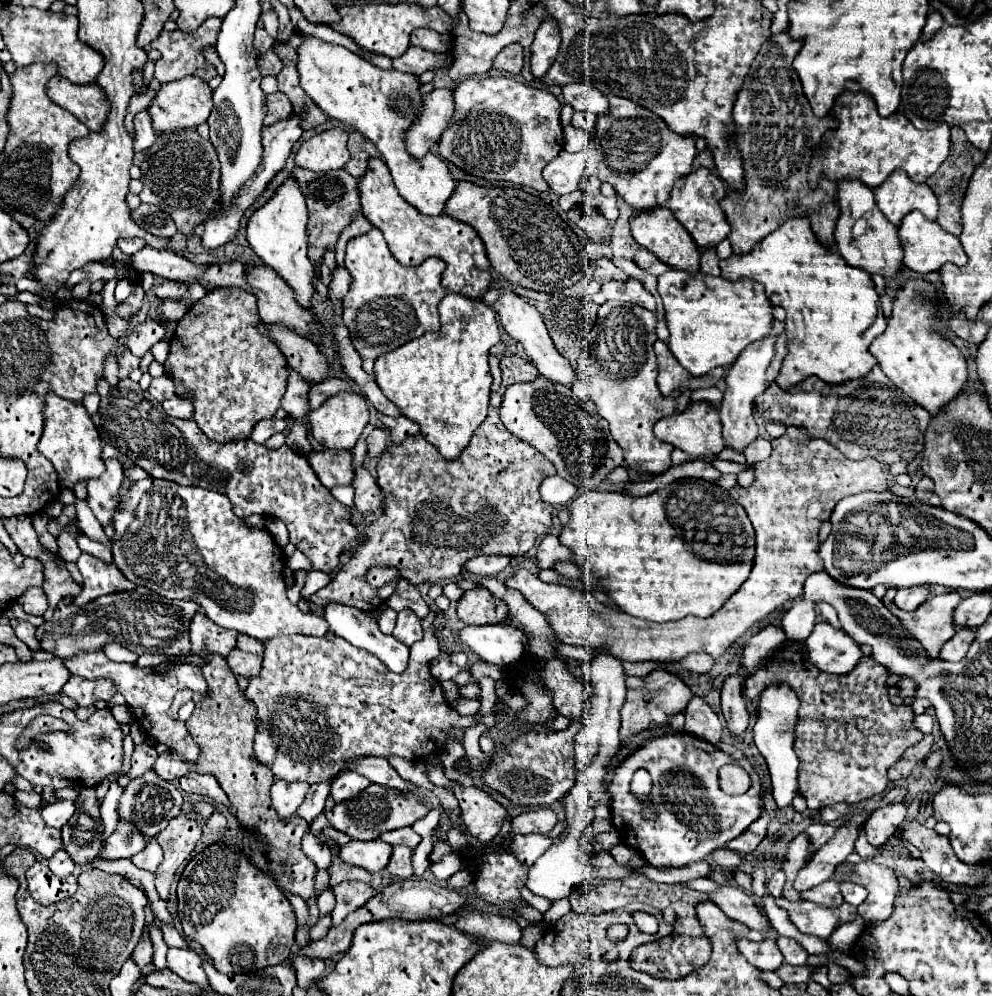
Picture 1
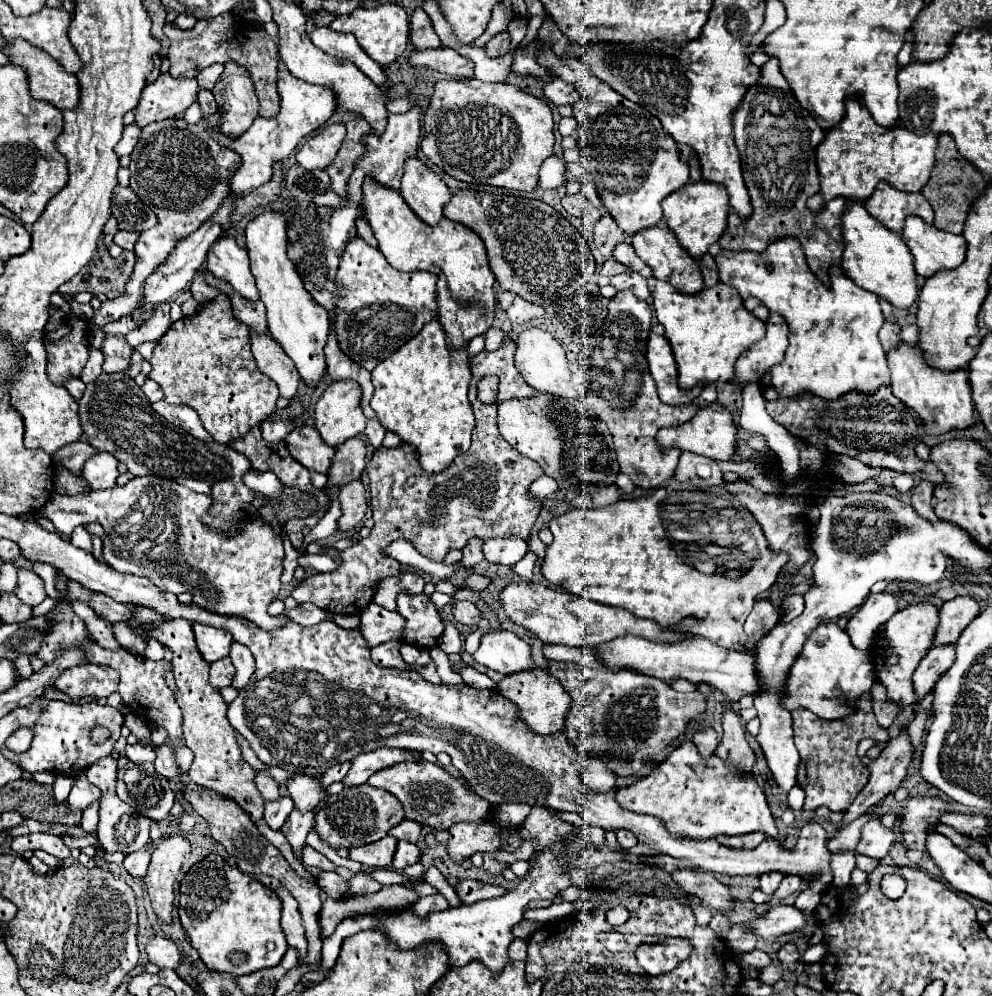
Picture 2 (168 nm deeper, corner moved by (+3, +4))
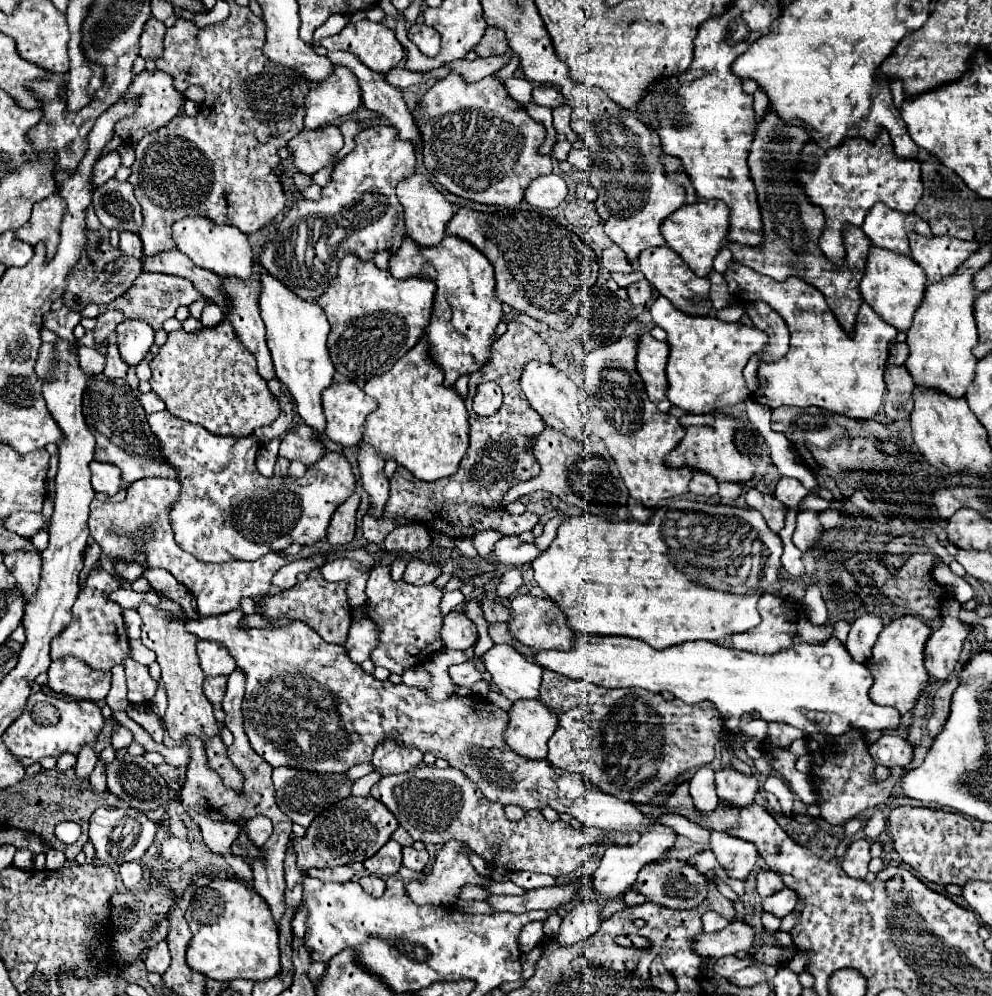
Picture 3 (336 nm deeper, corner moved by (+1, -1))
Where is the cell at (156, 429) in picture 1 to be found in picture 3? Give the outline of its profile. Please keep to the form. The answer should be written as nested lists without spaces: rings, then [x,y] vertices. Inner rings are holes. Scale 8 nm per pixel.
[[[105,375],[89,377],[85,393],[83,393],[83,415],[97,441],[95,461],[117,465],[121,469],[121,477],[123,477],[125,485],[131,485],[143,477],[175,477],[175,469],[171,469],[169,465],[163,465],[163,461],[159,461],[159,451],[155,449],[155,439],[151,437],[151,431],[147,429],[147,415],[139,403],[137,395],[139,393],[133,391],[125,383],[125,379],[109,379]]]

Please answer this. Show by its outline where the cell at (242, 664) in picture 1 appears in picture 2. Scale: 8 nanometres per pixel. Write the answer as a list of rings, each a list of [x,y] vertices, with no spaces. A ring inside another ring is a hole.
[[[221,658],[217,662],[211,664],[211,672],[209,672],[209,682],[215,686],[215,688],[223,688],[223,686],[231,686],[235,678],[235,668],[233,668],[233,662],[231,658]]]

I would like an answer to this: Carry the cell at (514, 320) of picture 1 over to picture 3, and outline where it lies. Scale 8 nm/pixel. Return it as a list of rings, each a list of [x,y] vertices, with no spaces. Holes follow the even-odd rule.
[[[533,361],[523,371],[521,389],[527,395],[527,401],[531,403],[531,407],[543,417],[543,421],[547,425],[551,425],[555,431],[561,431],[563,435],[567,435],[571,439],[585,441],[583,427],[589,421],[589,409],[587,409],[585,399],[581,397],[581,393],[577,389],[577,385],[569,377],[565,377],[553,365],[541,365],[541,363]]]

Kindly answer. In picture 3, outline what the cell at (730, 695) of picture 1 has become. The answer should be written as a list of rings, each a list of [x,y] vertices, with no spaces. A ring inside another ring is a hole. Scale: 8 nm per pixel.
[[[733,769],[715,773],[715,787],[717,787],[717,797],[719,797],[721,805],[739,807],[739,809],[751,805],[755,799],[755,793],[759,789],[757,779],[753,775],[745,777]]]

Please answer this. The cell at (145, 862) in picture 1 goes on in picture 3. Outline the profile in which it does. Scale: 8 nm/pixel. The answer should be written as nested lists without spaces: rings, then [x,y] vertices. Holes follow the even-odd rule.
[[[121,863],[119,865],[119,879],[127,889],[135,889],[143,879],[143,867],[139,863]]]

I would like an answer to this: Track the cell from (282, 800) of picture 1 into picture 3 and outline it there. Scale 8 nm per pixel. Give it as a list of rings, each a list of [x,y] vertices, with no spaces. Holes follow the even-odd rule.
[[[253,817],[251,821],[247,821],[243,825],[243,831],[245,835],[249,837],[249,841],[255,845],[255,847],[261,847],[263,841],[267,841],[267,837],[271,835],[271,821],[267,821],[267,817]]]

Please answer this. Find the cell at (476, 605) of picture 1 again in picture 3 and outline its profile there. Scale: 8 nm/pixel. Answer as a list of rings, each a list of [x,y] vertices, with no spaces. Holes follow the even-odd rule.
[[[451,611],[443,621],[439,637],[445,649],[467,651],[477,641],[477,627],[467,615]]]

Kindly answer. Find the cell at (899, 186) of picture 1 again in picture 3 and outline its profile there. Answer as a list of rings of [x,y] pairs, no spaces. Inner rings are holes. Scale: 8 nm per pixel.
[[[875,205],[861,225],[865,235],[871,239],[875,247],[889,249],[901,255],[909,257],[909,233],[919,233],[925,237],[931,237],[931,229],[927,223],[923,223],[921,217],[915,217],[915,213],[899,213],[895,209],[887,209],[887,205]]]

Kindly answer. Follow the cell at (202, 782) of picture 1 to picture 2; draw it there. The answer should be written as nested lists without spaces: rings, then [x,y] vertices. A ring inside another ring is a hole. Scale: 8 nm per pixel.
[[[189,786],[183,788],[183,796],[209,822],[213,838],[217,842],[221,842],[231,856],[237,858],[237,866],[243,872],[273,876],[295,896],[295,900],[299,902],[299,908],[301,908],[305,936],[309,940],[309,962],[305,962],[305,964],[317,964],[319,958],[321,958],[321,936],[319,936],[319,924],[317,924],[317,914],[321,910],[319,888],[293,872],[293,868],[289,866],[285,856],[257,830],[253,820],[241,810],[241,806],[237,802],[233,802],[231,798],[227,798],[227,796],[223,796],[223,794],[215,792],[215,790],[191,790]]]

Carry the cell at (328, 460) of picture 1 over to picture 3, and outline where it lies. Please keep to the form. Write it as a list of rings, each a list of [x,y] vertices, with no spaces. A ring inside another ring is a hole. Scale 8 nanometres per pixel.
[[[297,423],[291,427],[291,431],[285,433],[285,437],[281,439],[281,449],[279,455],[287,457],[289,461],[301,461],[307,467],[313,465],[315,461],[319,461],[319,457],[323,457],[323,443],[313,439],[313,433],[307,425]]]

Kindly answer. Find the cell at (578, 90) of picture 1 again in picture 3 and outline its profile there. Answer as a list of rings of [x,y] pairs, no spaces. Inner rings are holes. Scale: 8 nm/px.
[[[537,85],[537,87],[533,87],[531,95],[533,95],[533,103],[545,105],[545,107],[551,107],[551,109],[567,103],[565,97],[555,87],[549,87],[549,85]]]

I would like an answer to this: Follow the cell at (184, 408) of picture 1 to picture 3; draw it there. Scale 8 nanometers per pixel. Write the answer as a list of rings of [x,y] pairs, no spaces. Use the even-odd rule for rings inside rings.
[[[169,411],[151,413],[147,423],[159,441],[161,457],[177,471],[181,485],[179,501],[169,509],[175,543],[203,561],[255,561],[265,553],[279,553],[291,543],[315,545],[325,537],[335,509],[355,493],[351,465],[339,453],[325,453],[301,479],[265,477],[255,467],[259,441],[253,435],[213,435]]]

